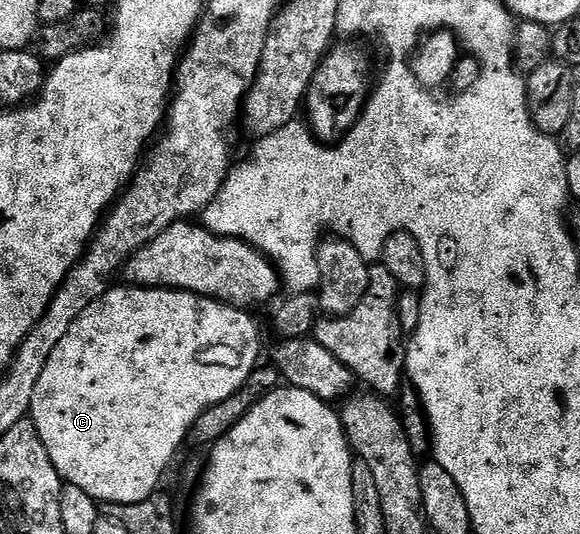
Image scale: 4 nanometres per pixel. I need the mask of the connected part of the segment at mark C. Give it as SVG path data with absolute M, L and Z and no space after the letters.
M109 287L98 302L90 302L82 314L66 330L66 338L54 346L54 354L50 354L50 362L42 370L42 378L38 378L38 386L34 386L32 411L30 419L38 430L38 438L42 438L42 446L46 446L46 454L50 454L50 462L58 470L64 484L78 486L78 490L86 490L90 498L104 504L133 504L150 498L157 491L160 479L168 468L168 463L176 456L176 451L189 439L194 422L210 406L230 398L250 378L250 374L261 363L260 332L251 320L249 313L242 308L232 308L221 300L211 300L193 292L179 292L173 288L124 288Z

